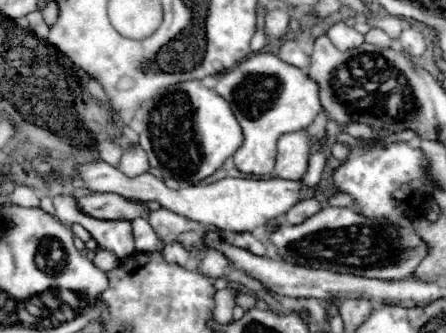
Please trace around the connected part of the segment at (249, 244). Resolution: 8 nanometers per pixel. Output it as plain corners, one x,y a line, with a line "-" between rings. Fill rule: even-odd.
249,232
235,234
233,244
235,244
237,248
245,248
245,250
257,254
257,256
265,256
265,246
263,246
263,244
261,244
253,234
249,234

